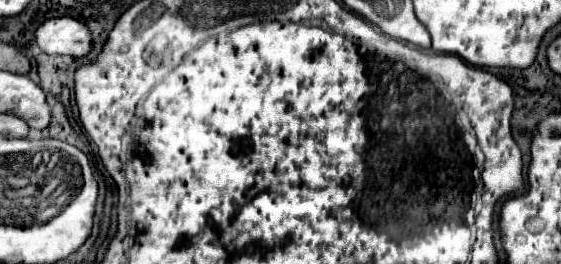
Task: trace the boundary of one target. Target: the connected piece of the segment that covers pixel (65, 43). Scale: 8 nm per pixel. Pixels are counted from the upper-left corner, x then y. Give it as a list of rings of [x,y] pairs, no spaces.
[[[71,17],[43,21],[35,31],[35,41],[43,53],[85,57],[91,49],[89,29]]]

